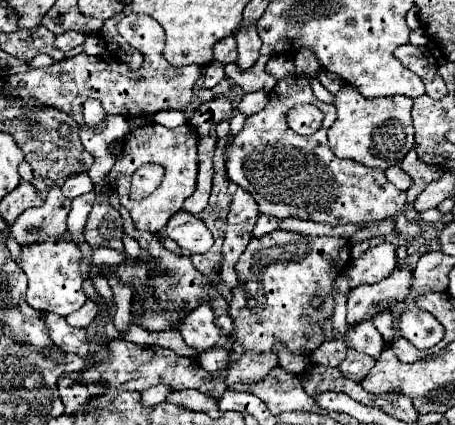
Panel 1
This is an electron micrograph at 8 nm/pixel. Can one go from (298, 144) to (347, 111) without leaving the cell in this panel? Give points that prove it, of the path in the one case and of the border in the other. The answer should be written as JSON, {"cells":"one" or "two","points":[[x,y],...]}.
{"cells":"two","points":[[333,104],[337,109],[337,119],[327,132],[330,149],[339,158],[357,161],[363,166],[385,172]]}

